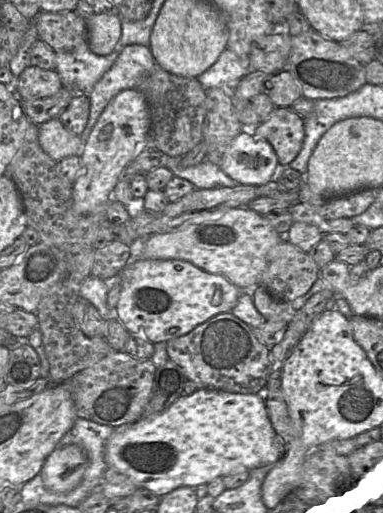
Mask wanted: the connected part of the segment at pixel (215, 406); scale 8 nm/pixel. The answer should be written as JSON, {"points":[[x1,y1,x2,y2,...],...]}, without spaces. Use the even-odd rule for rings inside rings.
{"points":[[200,389,191,395,182,395,169,408,156,416,142,417,133,423,115,428,106,444,105,457,108,467,115,468,128,476,138,488,145,488,163,497,179,487,196,487,200,484,209,484,230,474,252,471,261,466,274,465,285,453,285,445,273,429,262,394,239,394,217,389]]}

